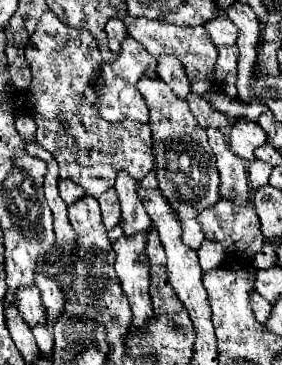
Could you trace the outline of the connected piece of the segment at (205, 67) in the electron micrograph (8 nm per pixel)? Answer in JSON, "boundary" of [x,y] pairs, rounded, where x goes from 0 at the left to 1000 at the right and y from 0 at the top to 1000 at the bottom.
{"boundary":[[[461,44],[440,49],[440,66],[468,104],[482,104],[518,137],[539,137],[546,159],[567,164],[582,153],[603,153],[603,159],[638,164],[660,192],[660,208],[674,219],[674,247],[688,258],[723,258],[752,241],[752,203],[759,203],[773,137],[766,137],[759,115],[745,110],[730,77],[716,77],[716,71],[688,71],[688,77],[681,71],[617,71],[617,66],[596,66],[574,55],[461,49]]]}

